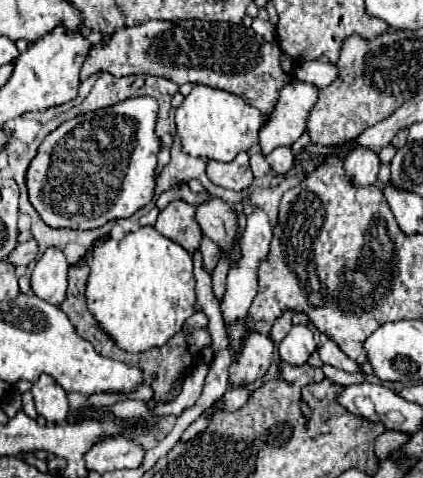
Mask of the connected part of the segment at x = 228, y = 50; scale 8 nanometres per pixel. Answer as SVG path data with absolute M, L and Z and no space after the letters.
M149 20L135 28L123 28L113 36L103 38L103 46L93 46L81 68L81 80L93 72L109 72L113 76L151 74L173 80L175 84L205 84L243 96L253 92L255 100L245 100L249 106L259 108L263 122L269 120L277 96L291 76L281 68L281 50L265 42L251 28L229 22L203 22L203 20Z

